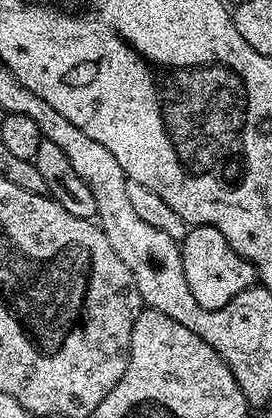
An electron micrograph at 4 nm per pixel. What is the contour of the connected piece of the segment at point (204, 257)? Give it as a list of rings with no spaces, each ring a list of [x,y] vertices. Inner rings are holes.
[[[196,225],[188,228],[181,242],[183,266],[185,267],[185,283],[189,283],[189,291],[193,291],[193,299],[206,309],[220,309],[233,299],[233,295],[241,295],[249,286],[256,284],[255,268],[246,261],[217,231],[217,227]]]

